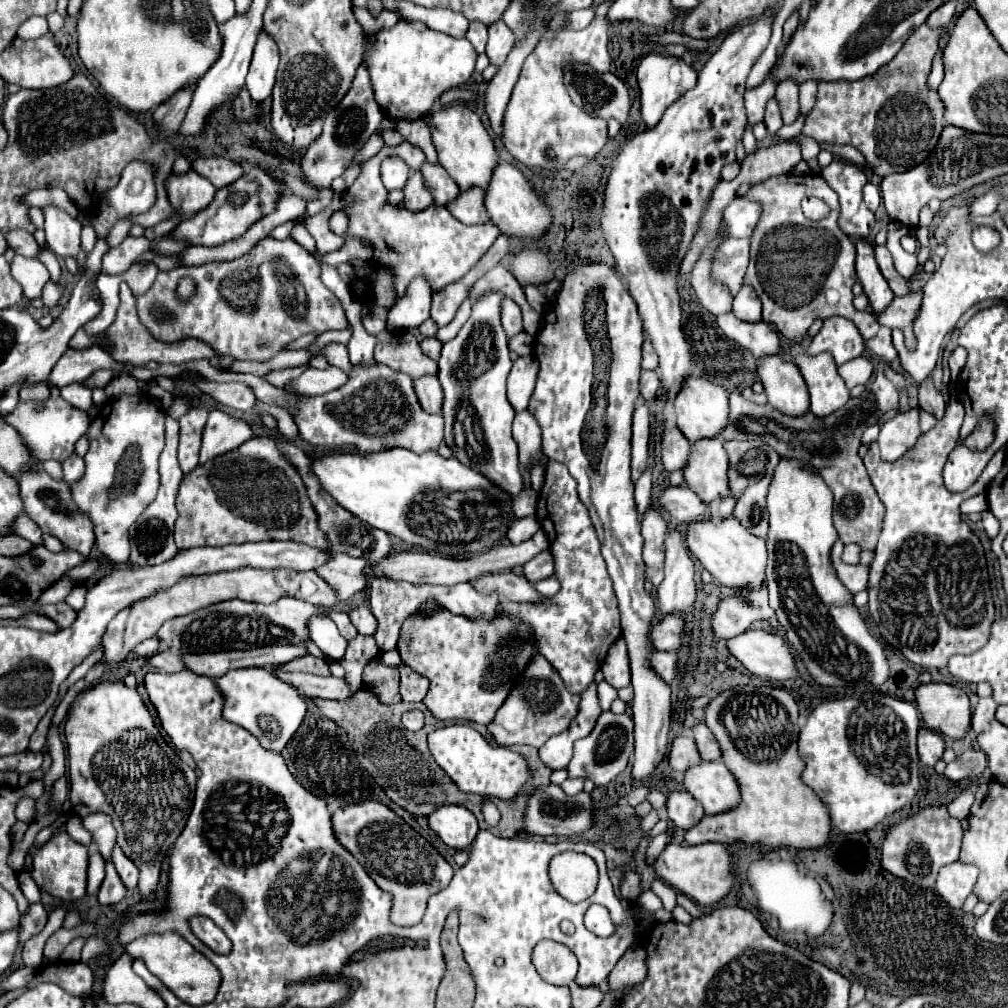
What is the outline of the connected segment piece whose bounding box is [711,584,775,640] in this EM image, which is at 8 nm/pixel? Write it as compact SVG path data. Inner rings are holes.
M761 584L759 590L741 590L741 594L733 594L729 598L723 598L717 604L717 610L711 616L711 632L715 640L727 640L727 638L735 638L739 634L743 634L745 630L749 630L749 626L757 620L767 620L771 618L775 612L767 602L767 588L765 584Z

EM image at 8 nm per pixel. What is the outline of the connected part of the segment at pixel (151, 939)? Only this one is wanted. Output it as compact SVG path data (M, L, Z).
M169 930L165 934L145 934L145 936L137 938L127 946L127 954L131 958L141 958L145 962L145 966L149 968L149 972L153 972L177 998L181 998L187 1004L201 1006L201 1004L211 1002L217 994L221 974L203 954L199 954L175 930Z

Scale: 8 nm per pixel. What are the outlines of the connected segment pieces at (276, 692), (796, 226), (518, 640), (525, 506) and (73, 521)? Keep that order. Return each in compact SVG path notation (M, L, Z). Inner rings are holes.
M237 668L215 678L219 692L223 694L223 718L227 722L239 724L249 730L263 748L283 750L295 730L301 726L307 704L297 688L281 678L277 678L269 668Z
M783 174L783 176L775 176L761 184L751 186L743 198L749 198L749 200L761 204L761 208L763 208L761 218L751 234L749 266L747 266L747 272L743 278L743 286L753 286L763 302L763 320L769 324L775 324L775 328L779 328L779 332L785 338L803 340L815 318L843 316L843 318L849 318L855 322L855 326L859 328L859 332L865 340L873 338L879 332L881 324L877 322L877 318L871 312L853 308L851 286L857 282L855 244L845 234L841 234L841 230L837 226L839 202L837 202L837 194L827 186L827 182L819 174L805 174L805 176ZM805 196L821 198L831 208L831 214L819 222L805 218L805 214L801 212L801 200Z
M447 610L433 614L429 618L415 616L415 614L409 616L403 622L397 650L401 654L403 664L431 678L431 688L423 704L437 720L469 720L477 724L487 724L493 720L497 708L513 688L515 678L523 672L529 658L533 656L533 650L537 652L537 648L533 648L533 638L529 634L529 628L527 626L523 628L521 624L509 620L499 612L493 622L473 622L465 616L455 616Z
M523 488L517 498L515 498L515 514L521 518L533 516L535 514L535 504L537 504L537 492L533 488Z
M31 470L19 478L19 494L21 494L23 506L25 506L25 514L35 524L39 524L39 528L43 532L57 536L67 548L77 550L79 554L85 554L85 558L89 558L93 544L95 544L93 526L91 526L89 518L85 518L81 512L77 512L73 500L69 498L67 482L53 480L45 470Z

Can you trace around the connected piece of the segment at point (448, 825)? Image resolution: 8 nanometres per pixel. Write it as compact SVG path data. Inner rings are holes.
M457 804L441 806L427 816L429 828L451 848L465 850L475 840L479 826L475 816Z

